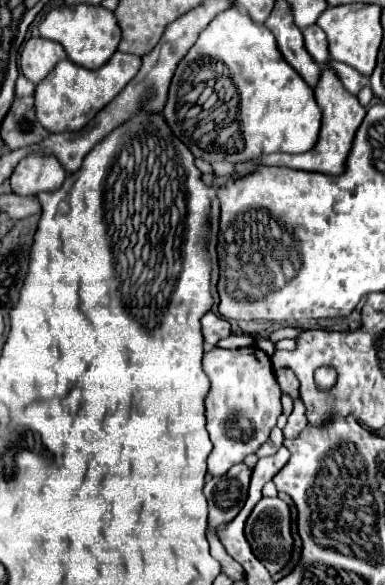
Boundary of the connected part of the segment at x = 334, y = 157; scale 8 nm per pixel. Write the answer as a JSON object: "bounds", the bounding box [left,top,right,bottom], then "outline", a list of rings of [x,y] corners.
{"bounds":[256,67,366,175],"outline":[[[328,67],[322,69],[320,81],[314,87],[314,95],[316,95],[318,107],[322,109],[322,129],[320,129],[318,143],[310,151],[298,153],[298,155],[274,153],[274,155],[266,155],[266,157],[258,157],[256,159],[258,163],[282,165],[282,167],[292,167],[292,169],[302,169],[302,171],[318,171],[318,173],[326,173],[326,175],[342,175],[342,171],[346,171],[346,159],[350,155],[354,135],[366,115],[366,109],[358,103],[356,95],[350,95],[348,91],[344,91],[342,83],[334,75],[334,71]]]}

